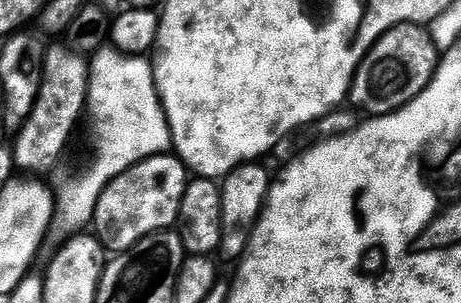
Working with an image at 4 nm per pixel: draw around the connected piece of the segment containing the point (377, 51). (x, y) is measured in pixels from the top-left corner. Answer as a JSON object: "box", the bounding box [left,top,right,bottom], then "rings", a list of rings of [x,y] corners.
{"box":[351,23,439,114],"rings":[[[417,23],[396,25],[369,48],[351,86],[351,101],[359,108],[366,109],[366,114],[394,113],[429,86],[439,64],[439,49],[437,53],[437,45],[425,29],[428,28]]]}

